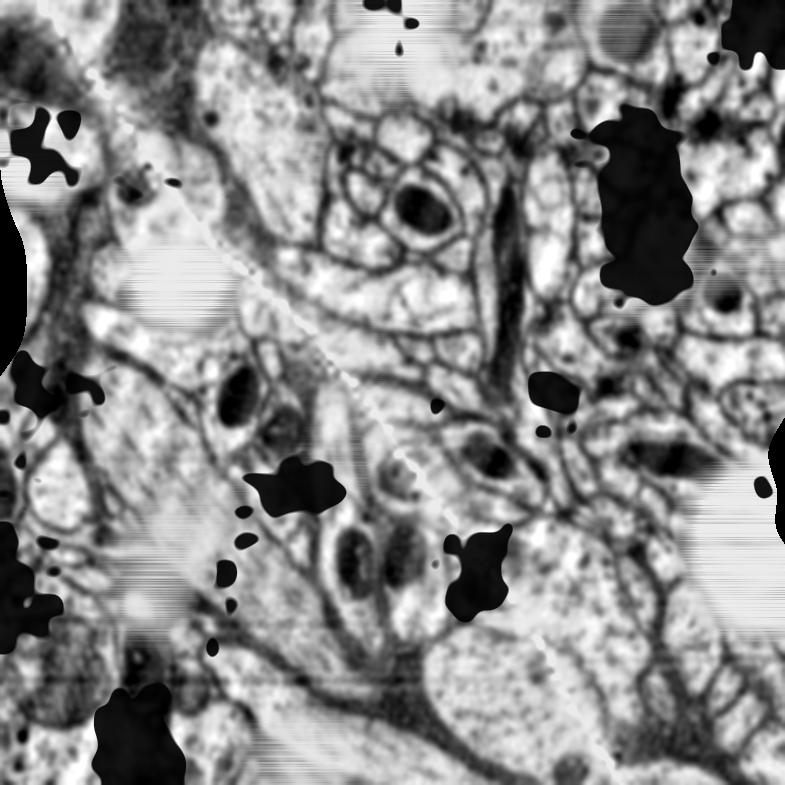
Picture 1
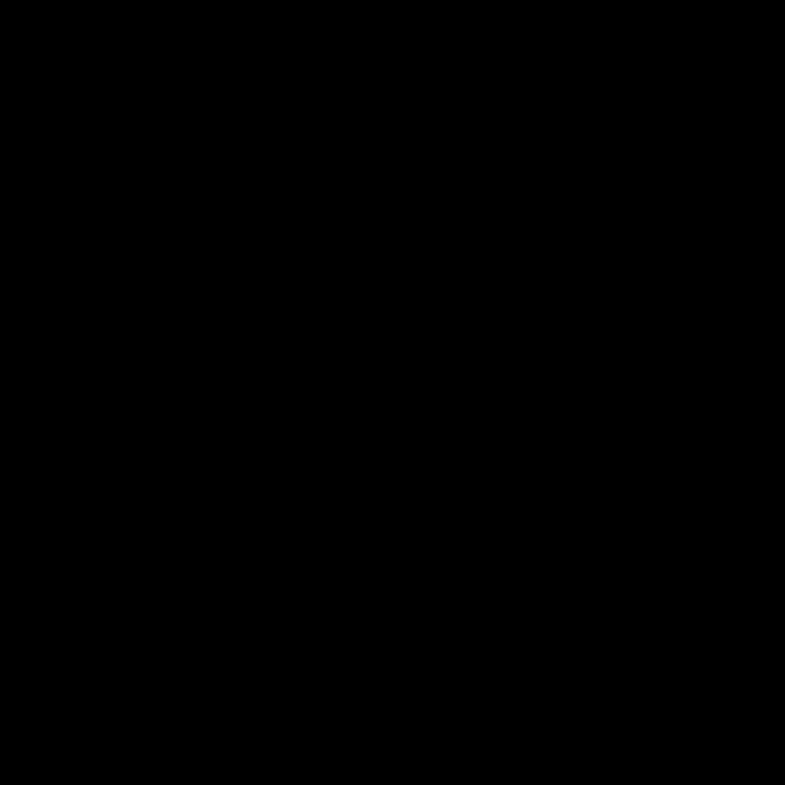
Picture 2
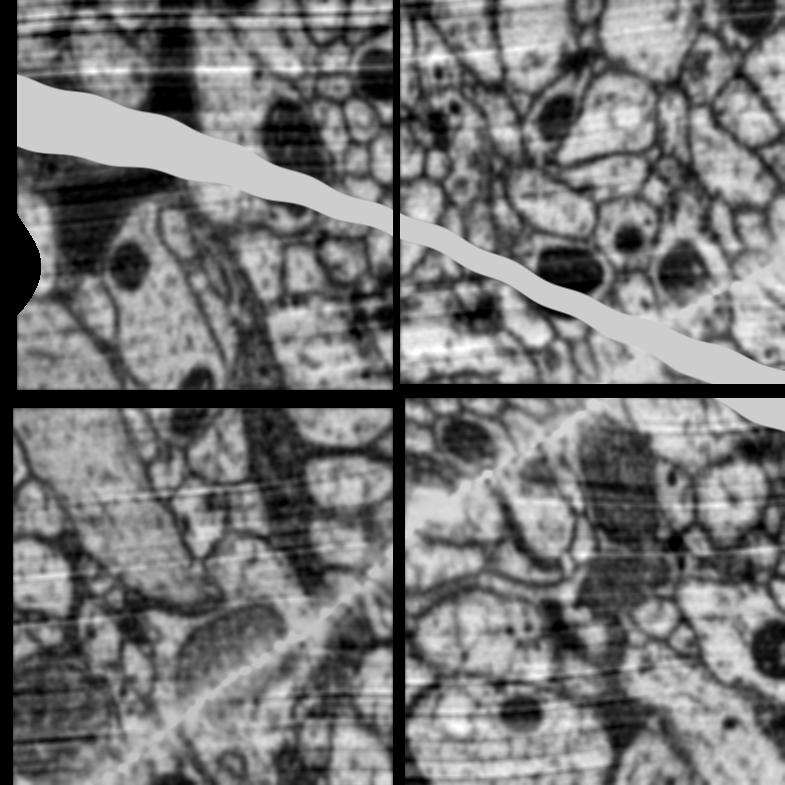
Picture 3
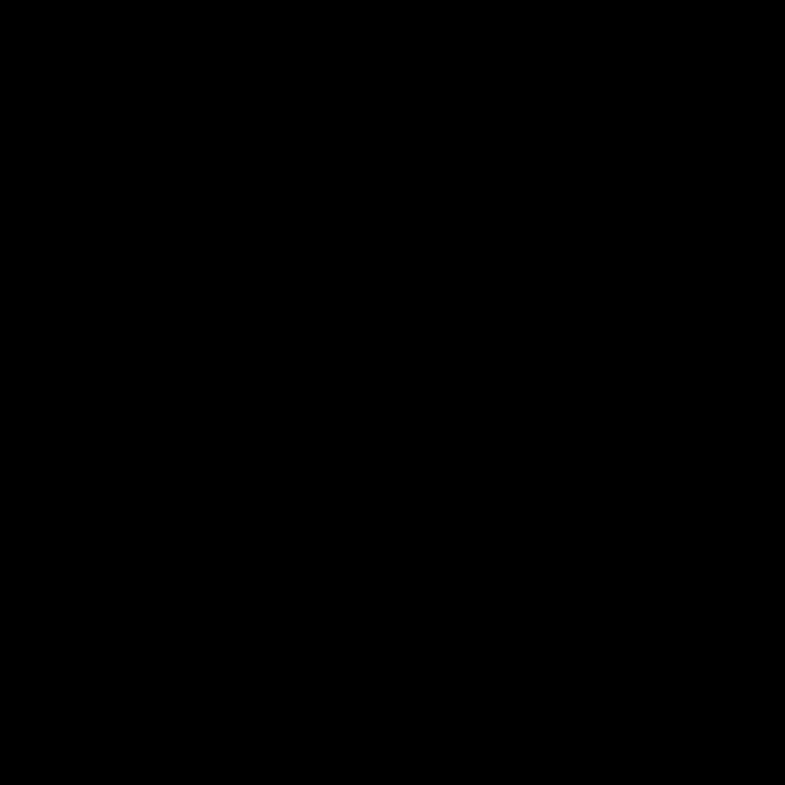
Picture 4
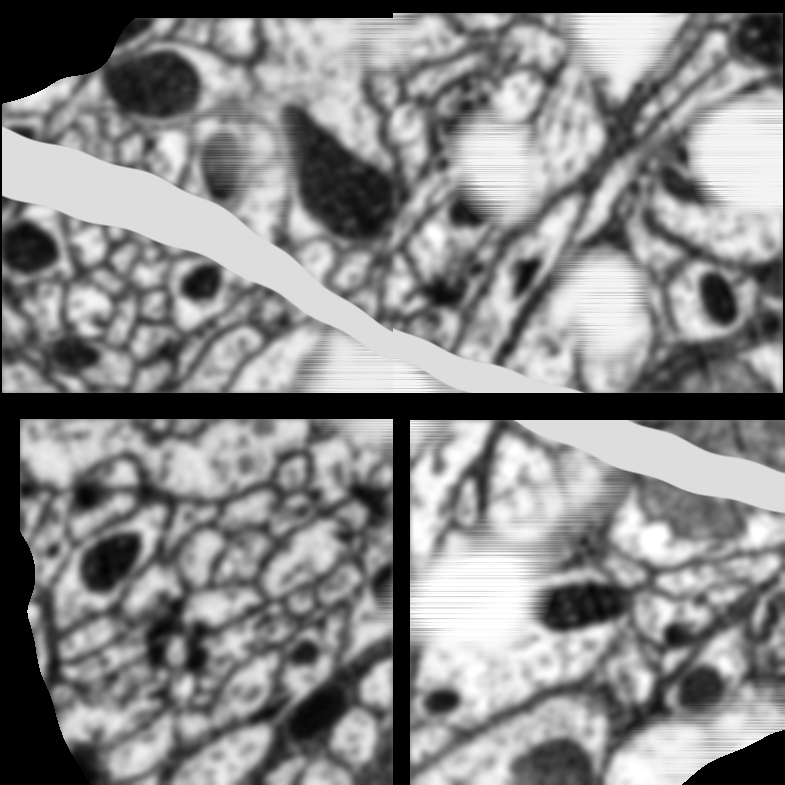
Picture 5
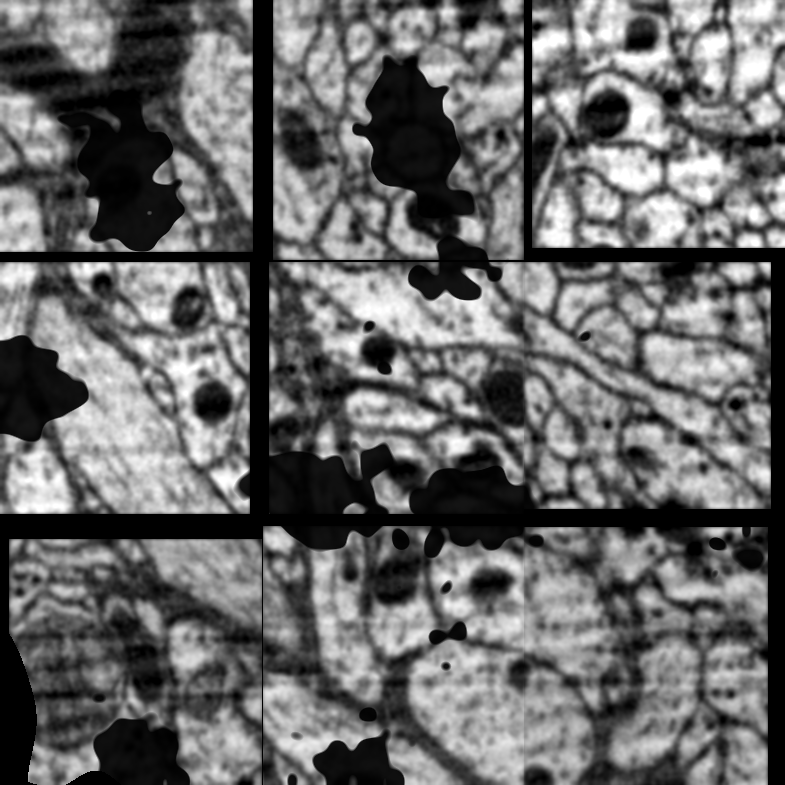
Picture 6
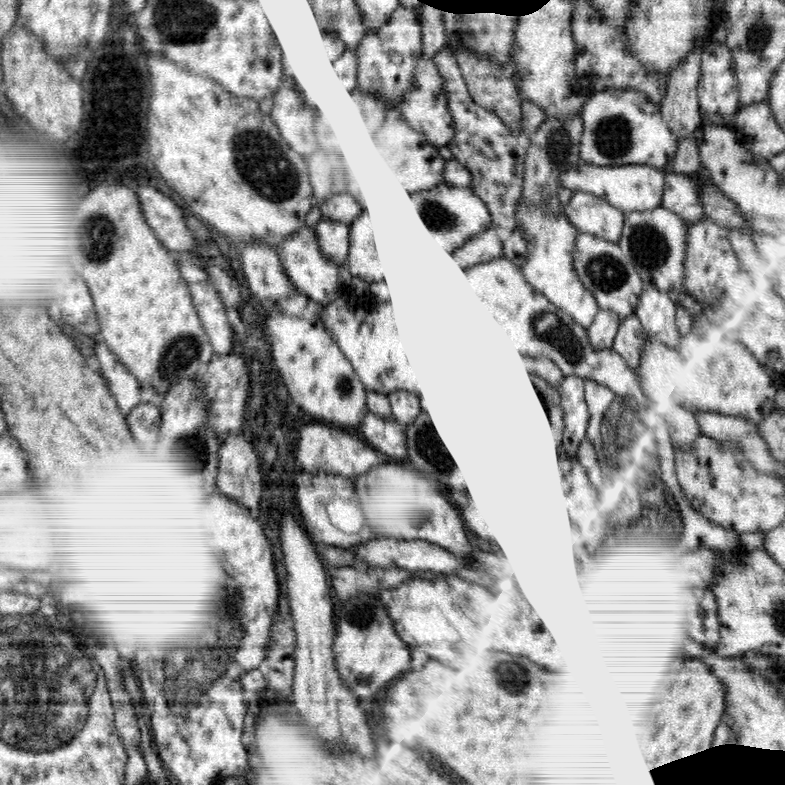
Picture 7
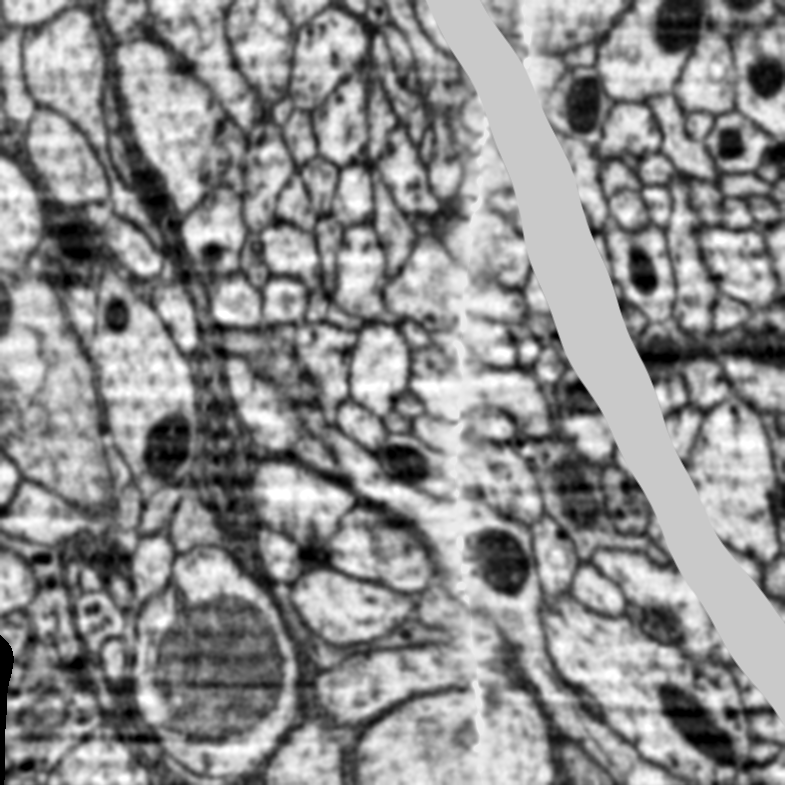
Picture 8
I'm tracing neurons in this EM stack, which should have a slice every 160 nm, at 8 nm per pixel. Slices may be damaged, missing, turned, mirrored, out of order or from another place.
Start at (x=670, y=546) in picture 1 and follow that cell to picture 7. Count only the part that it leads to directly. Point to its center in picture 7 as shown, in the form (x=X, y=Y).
(x=695, y=610)

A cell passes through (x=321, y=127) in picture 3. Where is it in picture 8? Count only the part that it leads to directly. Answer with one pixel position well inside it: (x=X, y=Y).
(x=293, y=205)

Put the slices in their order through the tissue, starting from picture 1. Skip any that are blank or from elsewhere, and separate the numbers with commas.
1, 6, 7, 3, 8, 5

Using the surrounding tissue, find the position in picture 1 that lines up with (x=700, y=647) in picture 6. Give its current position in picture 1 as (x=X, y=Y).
(x=710, y=634)

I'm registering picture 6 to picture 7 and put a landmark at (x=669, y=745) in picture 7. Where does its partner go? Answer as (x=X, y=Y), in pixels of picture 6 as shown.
(x=627, y=765)

